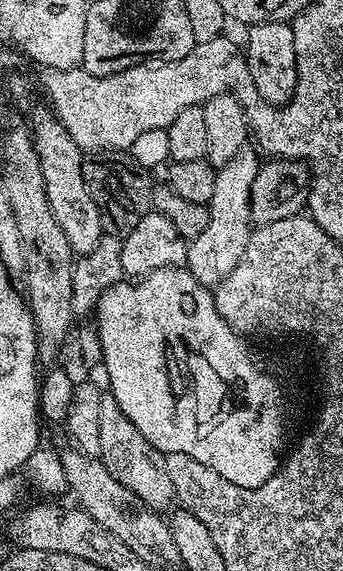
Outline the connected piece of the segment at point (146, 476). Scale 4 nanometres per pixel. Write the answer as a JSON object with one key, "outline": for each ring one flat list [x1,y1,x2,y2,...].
{"outline":[[112,393,103,394,100,403,100,449,98,456,105,468,116,477,122,485,126,485,132,493,154,511,162,513,175,502,175,486,168,474,166,456,162,451,145,439,124,415]]}

